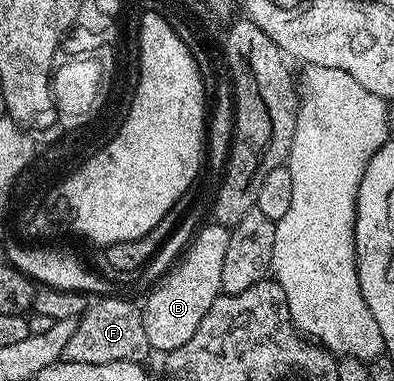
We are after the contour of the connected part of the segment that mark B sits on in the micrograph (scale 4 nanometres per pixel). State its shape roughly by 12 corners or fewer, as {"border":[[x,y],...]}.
{"border":[[231,228],[199,229],[145,296],[169,353],[222,294]]}

